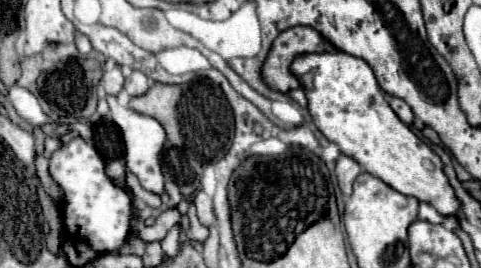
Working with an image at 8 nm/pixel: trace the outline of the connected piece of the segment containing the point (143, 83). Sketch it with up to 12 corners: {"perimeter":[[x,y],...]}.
{"perimeter":[[132,71],[124,91],[132,97],[150,89],[150,79],[142,71]]}

